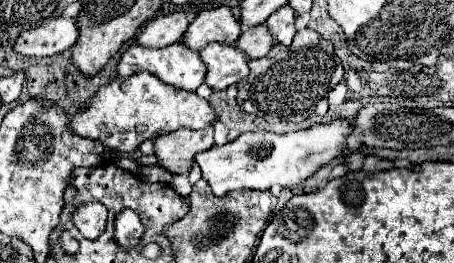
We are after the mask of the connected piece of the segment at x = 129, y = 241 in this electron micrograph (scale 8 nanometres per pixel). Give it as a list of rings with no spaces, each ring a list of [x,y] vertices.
[[[123,209],[115,219],[115,239],[121,247],[133,247],[139,243],[139,237],[143,235],[143,225],[139,221],[139,215],[131,209]]]

